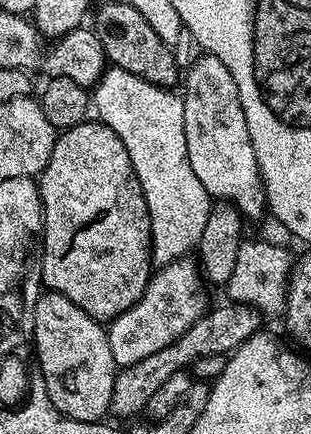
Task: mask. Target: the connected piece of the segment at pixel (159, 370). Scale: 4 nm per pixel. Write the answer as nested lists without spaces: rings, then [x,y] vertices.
[[[223,303],[219,308],[211,307],[203,312],[202,317],[195,324],[188,326],[188,330],[184,330],[184,334],[180,334],[176,342],[164,346],[164,350],[156,350],[156,354],[148,354],[148,358],[127,368],[118,368],[118,376],[114,379],[110,412],[113,415],[130,416],[129,418],[145,413],[148,398],[156,394],[158,387],[171,374],[189,369],[197,360],[205,356],[226,356],[263,327],[264,320],[257,309],[246,304]]]

